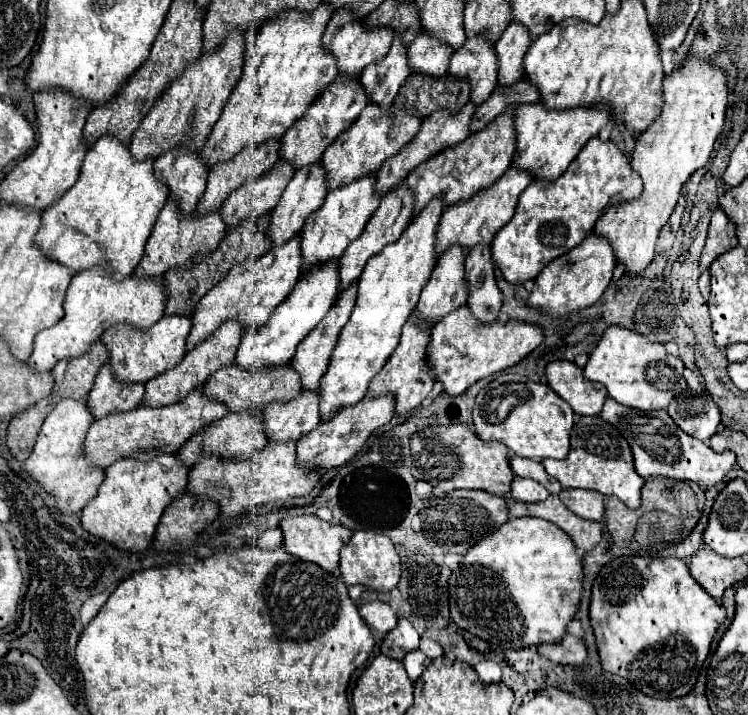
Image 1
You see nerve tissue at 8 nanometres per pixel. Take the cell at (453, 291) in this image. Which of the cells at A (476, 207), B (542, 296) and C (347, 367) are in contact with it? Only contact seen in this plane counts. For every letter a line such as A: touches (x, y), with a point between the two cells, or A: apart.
A: touches (452, 245)
B: apart
C: touches (426, 283)

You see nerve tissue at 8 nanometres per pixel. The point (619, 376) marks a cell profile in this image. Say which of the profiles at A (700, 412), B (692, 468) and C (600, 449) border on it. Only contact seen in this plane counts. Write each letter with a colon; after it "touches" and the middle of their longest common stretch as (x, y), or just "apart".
A: touches (674, 397)
B: touches (634, 407)
C: apart

